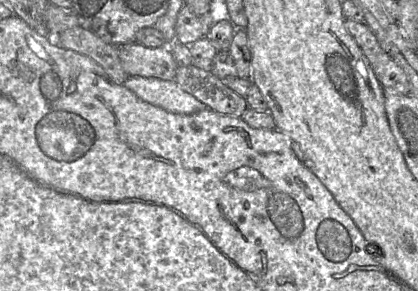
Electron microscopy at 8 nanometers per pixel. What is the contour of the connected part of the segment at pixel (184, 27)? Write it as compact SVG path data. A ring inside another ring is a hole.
M184 5L176 20L176 41L190 45L198 39L206 37L213 24L214 18L210 11L205 14L196 14L189 6Z

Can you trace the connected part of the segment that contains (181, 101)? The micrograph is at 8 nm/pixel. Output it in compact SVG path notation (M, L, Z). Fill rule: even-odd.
M129 76L123 85L143 101L168 112L193 114L207 108L203 102L183 90L175 81Z

